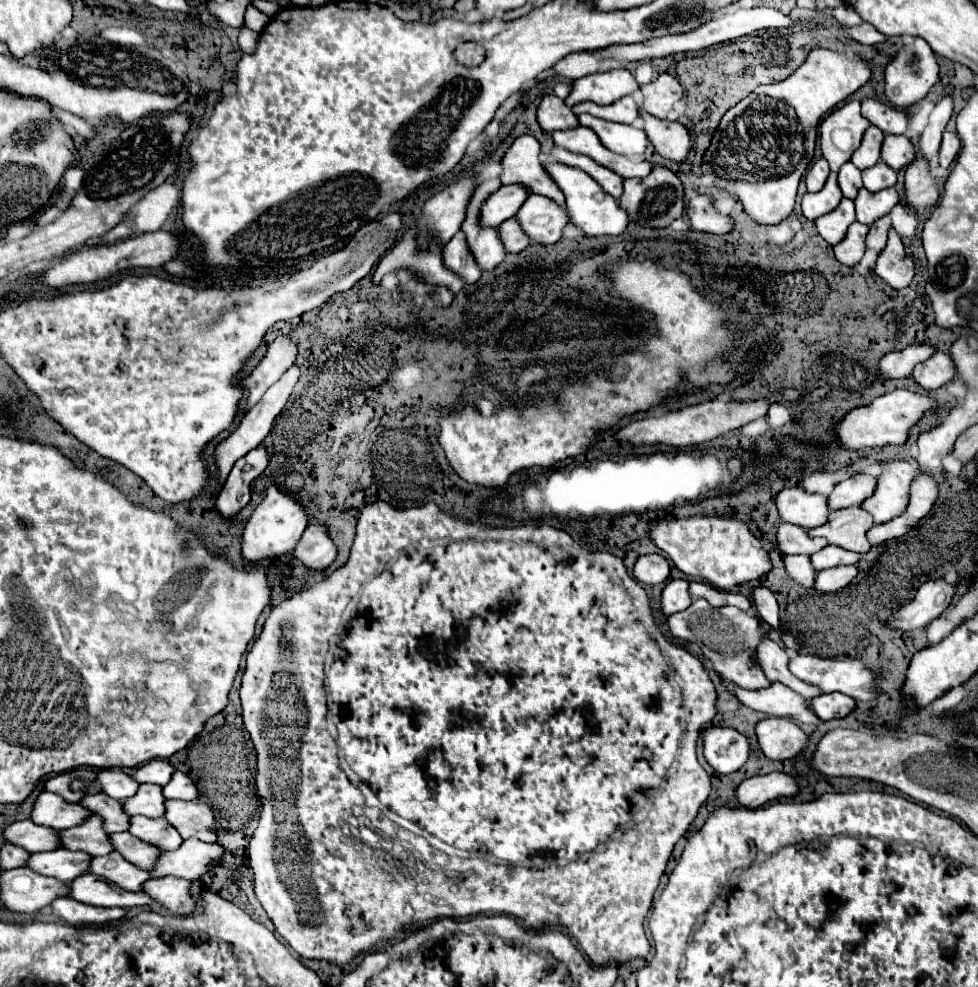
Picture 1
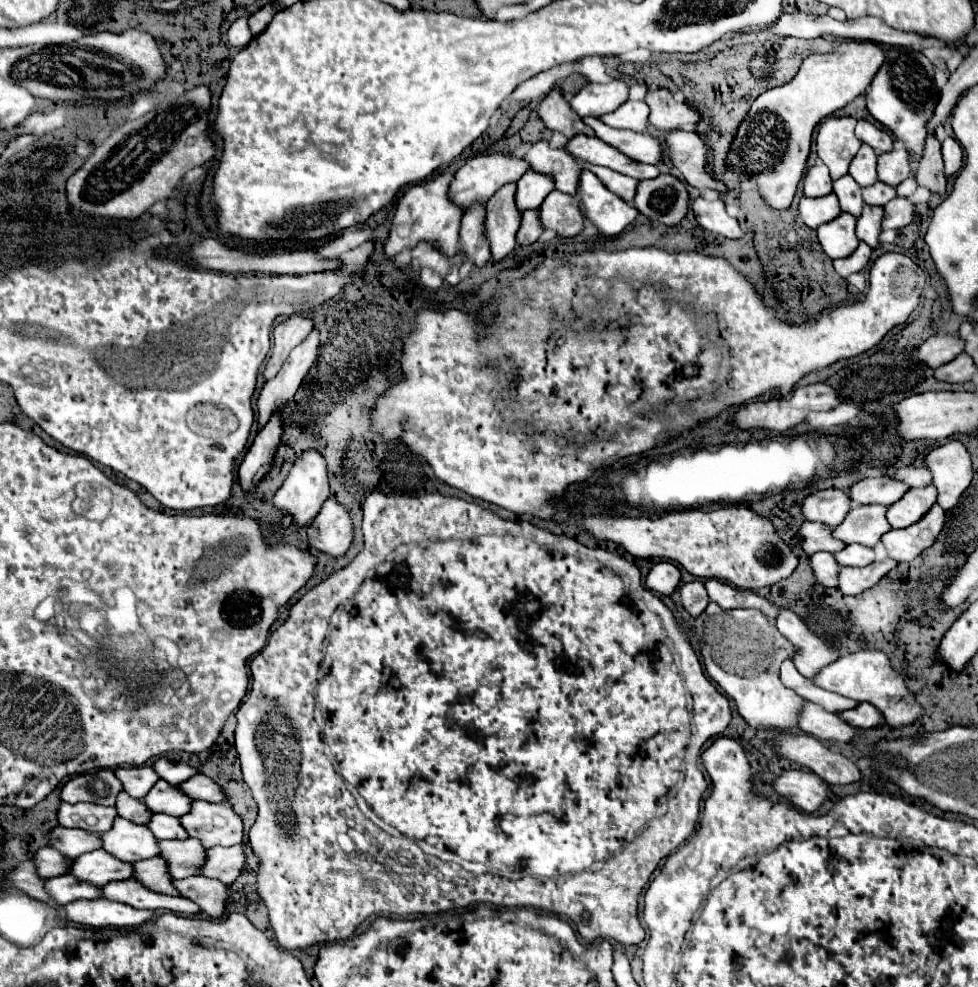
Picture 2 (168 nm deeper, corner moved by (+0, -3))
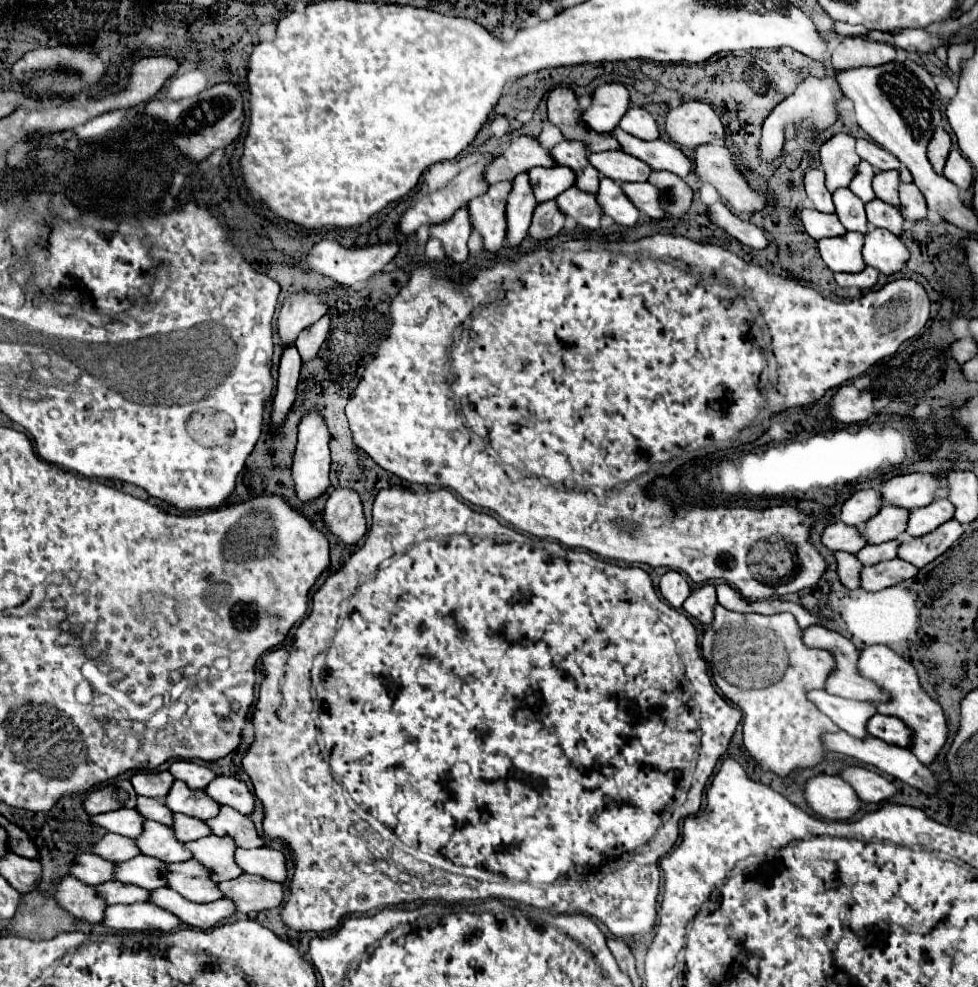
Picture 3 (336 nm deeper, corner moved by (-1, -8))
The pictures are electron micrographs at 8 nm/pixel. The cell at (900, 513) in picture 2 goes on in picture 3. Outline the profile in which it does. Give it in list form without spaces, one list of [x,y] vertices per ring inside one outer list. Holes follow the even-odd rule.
[[[936,499],[930,505],[914,509],[910,513],[910,525],[906,533],[910,537],[922,537],[926,533],[932,533],[936,527],[950,521],[952,517],[954,517],[954,505],[948,499]]]

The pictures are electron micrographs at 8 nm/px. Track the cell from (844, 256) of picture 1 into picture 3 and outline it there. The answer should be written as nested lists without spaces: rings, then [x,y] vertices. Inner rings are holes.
[[[866,267],[862,273],[836,273],[836,283],[840,287],[858,287],[870,289],[878,281],[878,271],[874,267]]]

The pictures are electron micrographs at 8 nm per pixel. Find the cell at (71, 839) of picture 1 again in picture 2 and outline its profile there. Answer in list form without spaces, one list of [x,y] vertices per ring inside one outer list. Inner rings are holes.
[[[115,818],[109,832],[101,832],[101,844],[103,850],[107,850],[111,856],[133,862],[139,858],[153,858],[157,856],[157,840],[145,826],[131,824],[129,820]]]

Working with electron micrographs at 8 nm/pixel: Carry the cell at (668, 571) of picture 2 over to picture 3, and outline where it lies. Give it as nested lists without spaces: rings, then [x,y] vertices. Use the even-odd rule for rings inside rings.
[[[668,571],[662,575],[660,579],[660,593],[662,597],[676,609],[682,607],[682,603],[688,599],[688,595],[692,593],[690,583],[678,573],[678,571]]]

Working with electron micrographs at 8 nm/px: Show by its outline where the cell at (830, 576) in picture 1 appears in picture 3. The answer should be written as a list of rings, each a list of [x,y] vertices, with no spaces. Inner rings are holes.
[[[902,559],[880,561],[876,565],[866,565],[862,569],[862,589],[866,591],[880,591],[892,587],[900,581],[912,579],[918,575],[918,569]]]

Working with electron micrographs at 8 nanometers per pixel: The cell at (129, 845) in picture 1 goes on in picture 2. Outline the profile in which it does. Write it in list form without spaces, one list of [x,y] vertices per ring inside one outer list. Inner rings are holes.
[[[159,840],[159,856],[167,864],[167,872],[173,878],[187,878],[195,876],[197,868],[201,866],[205,848],[199,840]]]

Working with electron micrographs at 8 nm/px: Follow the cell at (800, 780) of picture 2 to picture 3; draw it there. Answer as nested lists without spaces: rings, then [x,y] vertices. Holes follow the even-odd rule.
[[[812,777],[804,785],[804,795],[808,805],[824,819],[848,821],[862,807],[856,791],[842,777]]]

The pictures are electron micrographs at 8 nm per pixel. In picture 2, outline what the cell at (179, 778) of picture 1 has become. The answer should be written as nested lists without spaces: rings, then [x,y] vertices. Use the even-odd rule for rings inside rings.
[[[195,774],[195,776],[191,776],[189,780],[181,782],[179,790],[181,790],[185,796],[189,796],[191,800],[225,802],[223,790],[221,790],[213,780],[209,780],[209,778],[203,776],[203,774]]]

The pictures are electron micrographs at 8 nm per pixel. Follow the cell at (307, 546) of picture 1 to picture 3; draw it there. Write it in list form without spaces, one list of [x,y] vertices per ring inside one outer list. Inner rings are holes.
[[[334,489],[326,501],[324,521],[332,535],[352,545],[366,533],[366,517],[360,495],[354,489]]]

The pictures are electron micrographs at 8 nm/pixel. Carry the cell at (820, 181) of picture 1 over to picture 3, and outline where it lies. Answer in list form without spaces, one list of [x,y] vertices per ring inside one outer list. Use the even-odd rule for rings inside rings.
[[[810,169],[804,177],[804,185],[806,185],[806,195],[812,201],[814,209],[822,213],[834,213],[832,195],[824,185],[824,173],[820,169]]]

